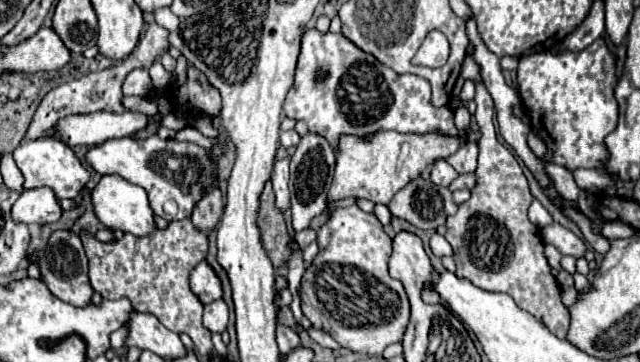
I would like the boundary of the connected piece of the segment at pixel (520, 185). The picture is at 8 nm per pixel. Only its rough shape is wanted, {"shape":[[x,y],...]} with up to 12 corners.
{"shape":[[480,125],[472,197],[446,219],[456,273],[508,293],[566,339],[560,301],[518,159]]}

